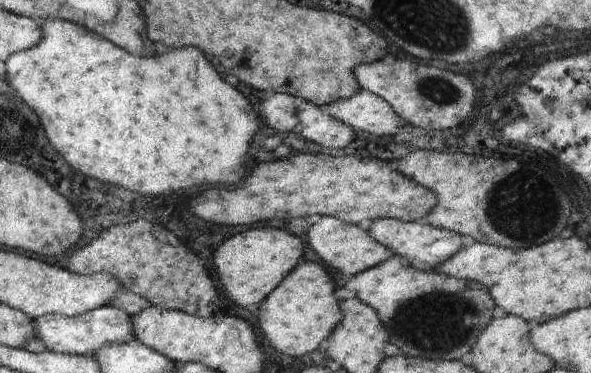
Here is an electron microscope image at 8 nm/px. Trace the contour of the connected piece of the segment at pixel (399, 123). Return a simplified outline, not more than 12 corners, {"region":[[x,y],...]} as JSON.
{"region":[[363,89],[324,109],[373,135],[407,125],[387,101]]}

